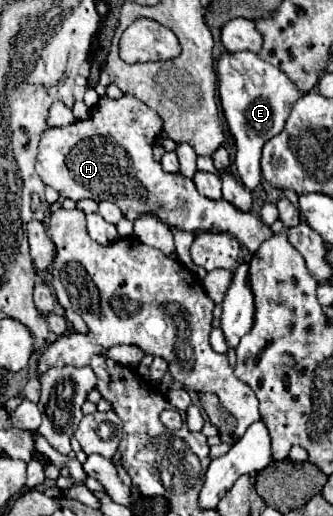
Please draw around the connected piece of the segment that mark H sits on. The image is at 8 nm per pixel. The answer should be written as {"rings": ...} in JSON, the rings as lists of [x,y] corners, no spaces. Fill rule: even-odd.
{"rings":[[[125,94],[121,100],[101,98],[87,120],[79,120],[67,128],[49,128],[41,136],[37,174],[55,188],[59,196],[71,200],[91,198],[95,202],[109,200],[117,204],[125,218],[135,222],[139,214],[155,214],[165,226],[199,234],[203,230],[231,234],[239,238],[251,254],[271,236],[253,212],[239,212],[225,200],[209,200],[201,196],[191,178],[163,172],[153,160],[153,140],[161,134],[161,118],[141,100]]]}

